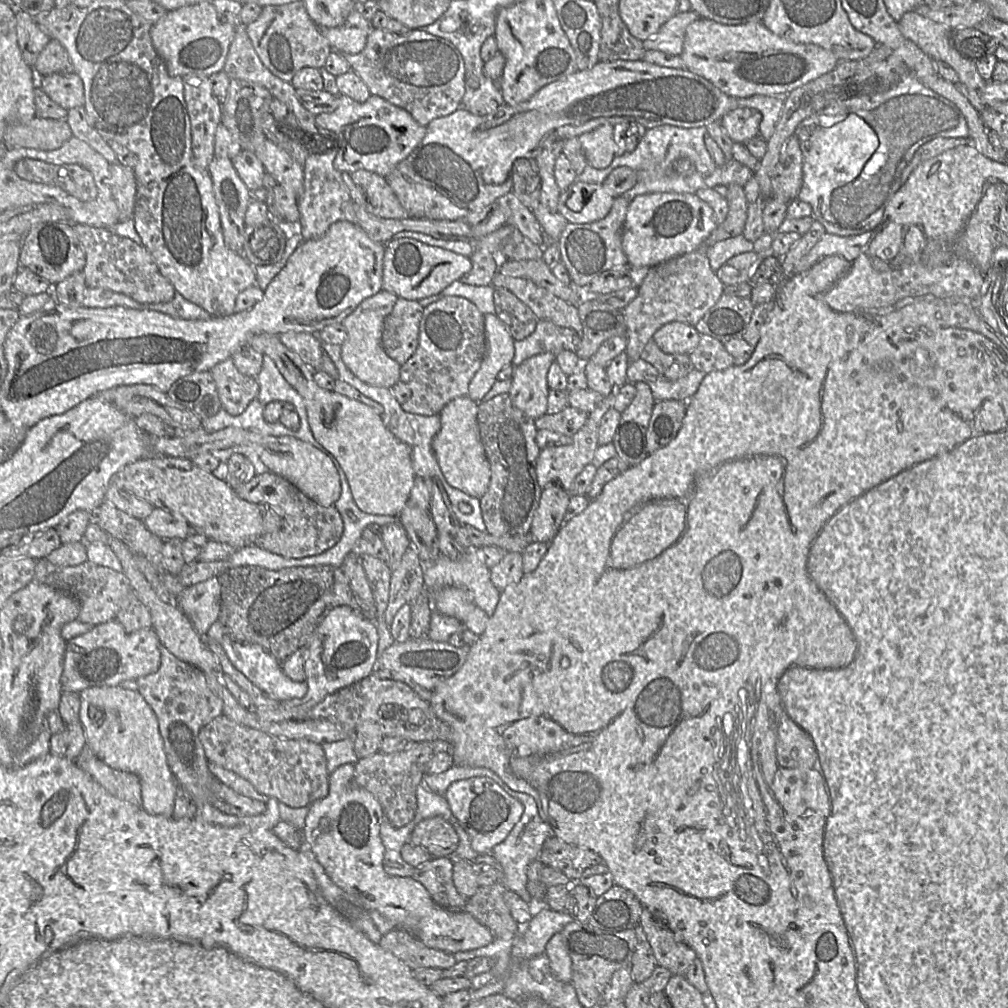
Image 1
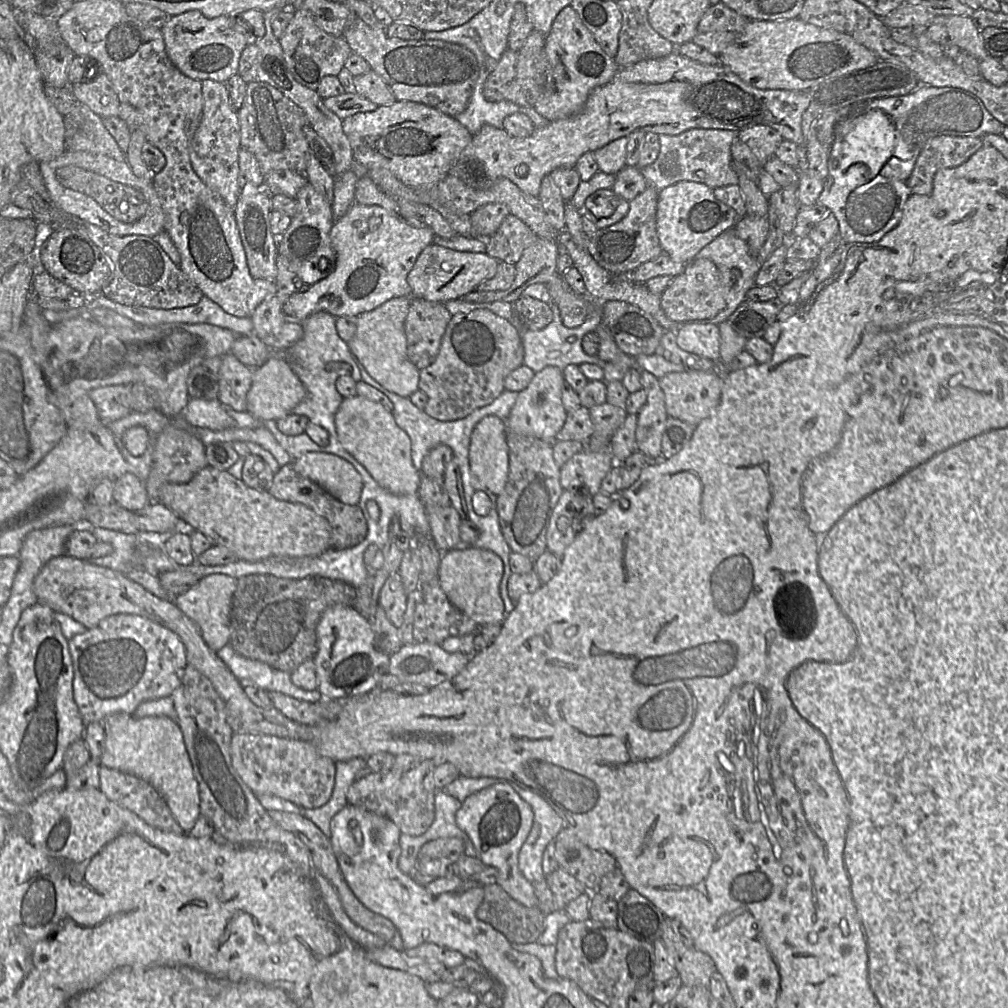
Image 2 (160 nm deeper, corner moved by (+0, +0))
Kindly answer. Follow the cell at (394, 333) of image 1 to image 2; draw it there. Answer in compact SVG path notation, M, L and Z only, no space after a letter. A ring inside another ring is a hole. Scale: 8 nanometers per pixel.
M414 298L405 319L407 355L420 370L437 358L446 327L452 317L444 304Z

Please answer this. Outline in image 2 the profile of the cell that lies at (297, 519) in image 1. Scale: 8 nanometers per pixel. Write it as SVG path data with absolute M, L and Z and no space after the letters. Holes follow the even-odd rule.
M291 463L281 466L274 474L268 492L278 500L303 504L327 519L331 526L330 549L340 550L348 548L364 540L368 534L368 522L358 504L349 505L339 501L317 483L298 474L293 469Z

